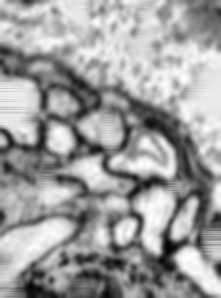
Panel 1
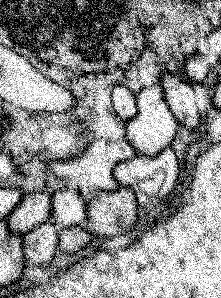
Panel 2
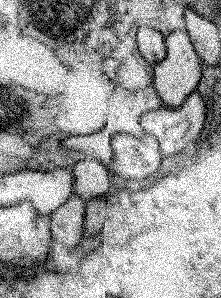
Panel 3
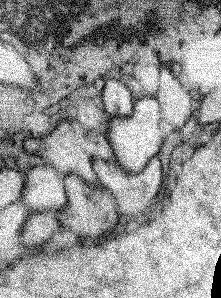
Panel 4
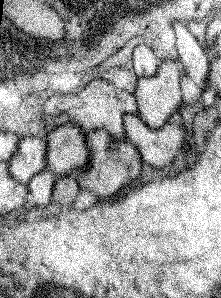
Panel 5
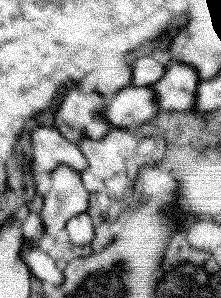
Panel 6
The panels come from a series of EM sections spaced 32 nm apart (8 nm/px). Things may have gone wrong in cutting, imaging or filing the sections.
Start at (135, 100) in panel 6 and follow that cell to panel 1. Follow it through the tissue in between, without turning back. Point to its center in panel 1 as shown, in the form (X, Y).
(60, 138)

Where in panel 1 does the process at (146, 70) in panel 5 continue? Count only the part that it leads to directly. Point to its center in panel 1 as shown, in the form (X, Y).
(125, 231)

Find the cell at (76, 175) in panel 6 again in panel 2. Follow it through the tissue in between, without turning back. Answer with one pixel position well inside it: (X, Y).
(152, 132)

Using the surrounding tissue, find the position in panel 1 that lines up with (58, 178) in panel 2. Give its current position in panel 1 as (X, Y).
(48, 164)

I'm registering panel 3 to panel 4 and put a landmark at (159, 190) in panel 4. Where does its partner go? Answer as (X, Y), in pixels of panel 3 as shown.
(201, 126)

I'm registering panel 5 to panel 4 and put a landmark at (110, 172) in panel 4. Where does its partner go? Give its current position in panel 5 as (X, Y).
(137, 124)

